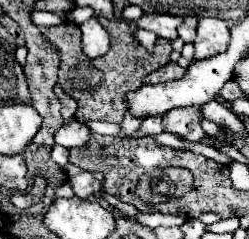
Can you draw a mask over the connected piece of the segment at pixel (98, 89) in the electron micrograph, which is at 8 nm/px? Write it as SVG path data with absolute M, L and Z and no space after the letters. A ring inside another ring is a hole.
M97 17L97 21L107 29L111 37L109 51L97 59L89 59L81 51L81 29L75 23L63 21L53 27L41 29L41 33L59 49L61 53L61 65L59 65L59 85L63 91L77 101L77 113L75 119L81 123L87 121L109 121L109 123L121 123L123 115L127 111L125 105L125 93L135 91L141 87L143 77L161 65L169 61L171 43L167 39L157 39L153 51L147 51L137 39L135 31L137 25L129 21L111 21L105 17Z

